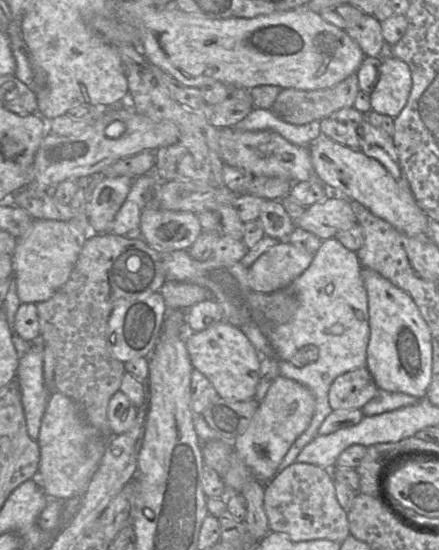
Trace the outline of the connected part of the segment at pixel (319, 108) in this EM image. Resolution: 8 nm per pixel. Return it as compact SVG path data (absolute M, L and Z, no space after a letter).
M355 73L326 89L283 88L274 101L271 111L280 120L295 125L320 121L339 109L352 108L359 91Z

